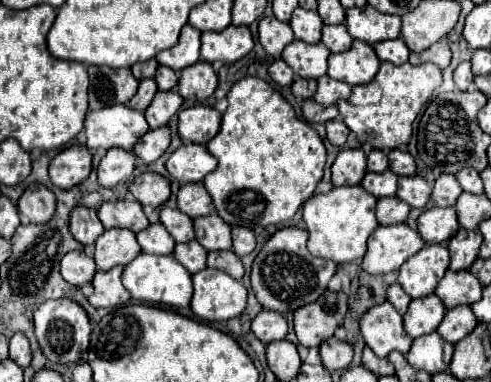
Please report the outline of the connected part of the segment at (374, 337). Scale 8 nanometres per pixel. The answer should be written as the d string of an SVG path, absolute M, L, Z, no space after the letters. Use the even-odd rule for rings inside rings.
M391 302L371 308L371 312L367 312L367 316L363 316L359 324L367 346L379 358L385 358L393 350L399 350L401 354L409 352L413 338L407 336L403 328L403 318Z

